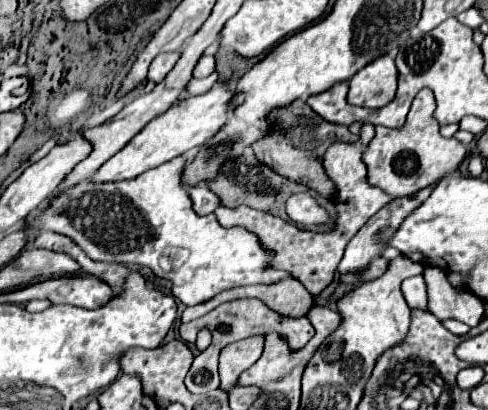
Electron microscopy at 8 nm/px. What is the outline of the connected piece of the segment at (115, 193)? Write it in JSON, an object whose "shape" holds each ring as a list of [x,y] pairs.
{"shape":[[[178,156],[176,160],[170,160],[154,170],[148,170],[134,180],[110,182],[110,184],[92,184],[90,180],[80,182],[74,188],[62,192],[58,198],[54,198],[50,202],[52,206],[46,208],[46,212],[38,208],[36,218],[28,216],[28,220],[32,220],[30,224],[36,230],[46,228],[70,236],[88,256],[94,256],[94,260],[122,262],[122,264],[136,264],[150,268],[156,276],[168,278],[174,284],[172,294],[184,306],[196,306],[208,302],[216,294],[236,286],[276,284],[284,280],[284,272],[266,268],[270,254],[264,252],[264,248],[260,246],[260,242],[252,232],[246,232],[244,228],[224,228],[218,224],[214,214],[198,216],[192,210],[192,200],[180,184],[184,164],[186,164],[186,156]]]}

